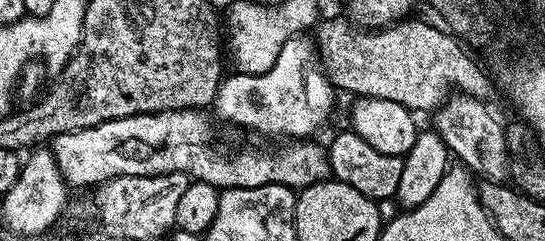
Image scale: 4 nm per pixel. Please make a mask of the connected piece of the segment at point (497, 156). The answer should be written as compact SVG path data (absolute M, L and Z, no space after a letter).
M458 93L451 96L445 103L433 114L432 123L435 131L441 136L444 145L451 153L451 156L461 166L469 169L475 176L488 180L491 183L506 183L510 179L510 151L506 144L506 131L502 121L486 107L488 106L483 100L477 99L465 93Z

